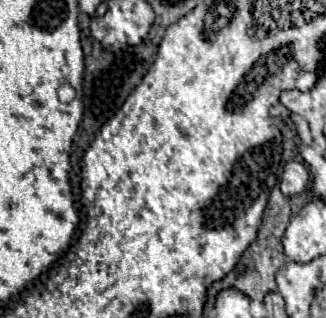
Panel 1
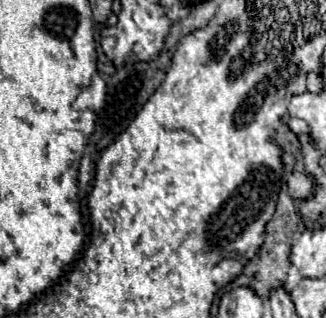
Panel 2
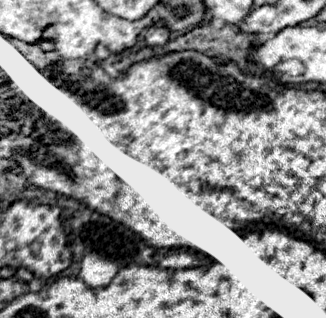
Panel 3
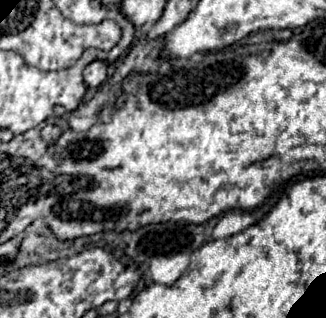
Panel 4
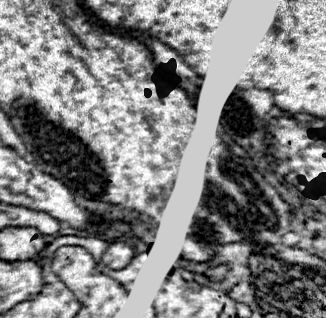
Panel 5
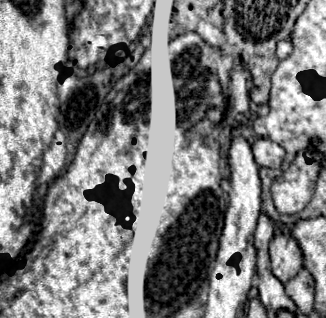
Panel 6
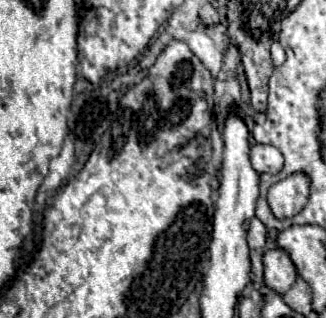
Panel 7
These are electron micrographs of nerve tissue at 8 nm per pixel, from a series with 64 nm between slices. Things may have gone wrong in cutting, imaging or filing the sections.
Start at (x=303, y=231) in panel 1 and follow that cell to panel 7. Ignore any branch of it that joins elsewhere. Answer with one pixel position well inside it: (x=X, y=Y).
(x=280, y=274)

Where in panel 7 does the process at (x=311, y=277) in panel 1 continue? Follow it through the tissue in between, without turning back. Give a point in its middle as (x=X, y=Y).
(x=299, y=298)

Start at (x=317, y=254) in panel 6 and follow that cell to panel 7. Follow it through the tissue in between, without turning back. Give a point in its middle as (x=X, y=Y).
(x=309, y=245)

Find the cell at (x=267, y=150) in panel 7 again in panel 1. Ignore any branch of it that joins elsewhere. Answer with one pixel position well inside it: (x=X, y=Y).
(x=295, y=179)

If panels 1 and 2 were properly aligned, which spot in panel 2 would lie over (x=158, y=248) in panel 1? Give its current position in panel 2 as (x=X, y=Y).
(x=171, y=258)

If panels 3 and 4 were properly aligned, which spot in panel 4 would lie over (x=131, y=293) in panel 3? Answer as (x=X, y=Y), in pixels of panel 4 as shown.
(x=205, y=271)

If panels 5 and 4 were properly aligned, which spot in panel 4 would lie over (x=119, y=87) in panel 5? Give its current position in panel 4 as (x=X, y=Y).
(x=235, y=168)

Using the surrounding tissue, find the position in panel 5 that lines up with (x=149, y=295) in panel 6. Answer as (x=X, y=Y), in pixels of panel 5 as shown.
(x=25, y=98)

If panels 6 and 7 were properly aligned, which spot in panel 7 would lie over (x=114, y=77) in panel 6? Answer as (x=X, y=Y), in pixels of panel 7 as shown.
(x=127, y=84)

